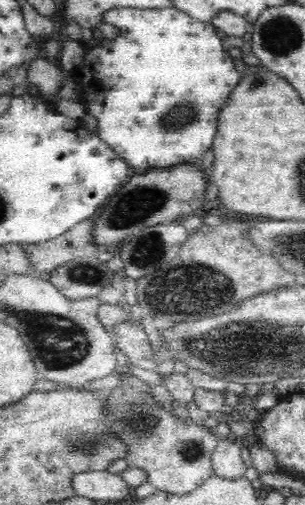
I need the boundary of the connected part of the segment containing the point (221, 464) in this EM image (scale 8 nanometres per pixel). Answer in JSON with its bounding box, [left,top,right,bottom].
[211,437,247,480]

